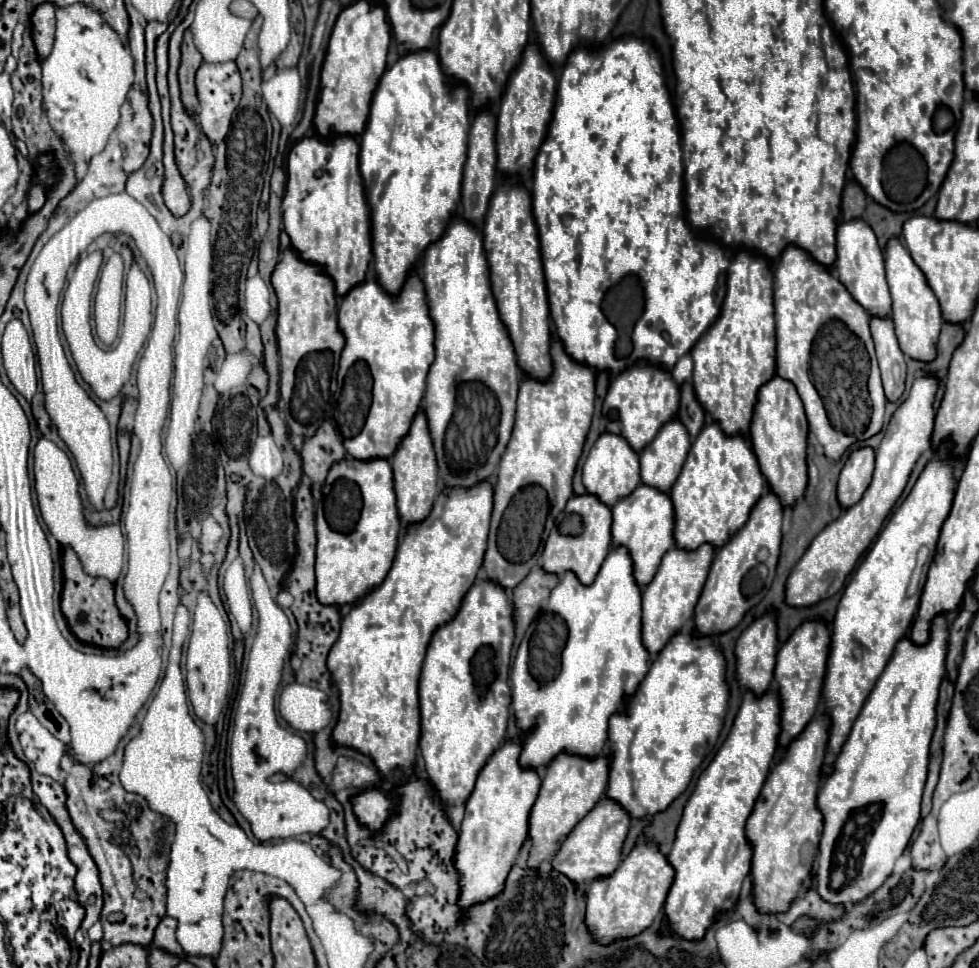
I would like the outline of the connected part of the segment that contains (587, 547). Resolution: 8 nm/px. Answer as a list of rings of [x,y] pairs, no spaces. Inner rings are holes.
[[[584,493],[584,495],[572,495],[564,507],[564,513],[578,513],[582,517],[582,533],[580,535],[560,535],[558,529],[552,529],[544,545],[542,567],[558,575],[566,573],[566,569],[574,569],[574,573],[578,573],[578,577],[582,577],[582,581],[590,585],[594,577],[598,575],[598,569],[602,561],[606,559],[606,553],[610,551],[610,545],[612,545],[612,533],[610,533],[612,509],[606,503],[602,503],[596,495]]]

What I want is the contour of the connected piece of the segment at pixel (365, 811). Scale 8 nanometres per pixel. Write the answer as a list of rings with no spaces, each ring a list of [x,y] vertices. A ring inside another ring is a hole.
[[[366,789],[354,797],[354,813],[358,813],[358,821],[366,821],[366,825],[382,825],[382,821],[386,821],[386,797],[382,797],[378,789]]]

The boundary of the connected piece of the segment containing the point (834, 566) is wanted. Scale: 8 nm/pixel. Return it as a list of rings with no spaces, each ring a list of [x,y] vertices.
[[[916,371],[908,399],[892,413],[890,423],[884,431],[882,443],[876,449],[876,469],[870,487],[858,503],[848,507],[836,521],[832,521],[808,547],[804,557],[792,569],[786,583],[786,601],[794,607],[808,607],[820,599],[826,599],[842,589],[848,573],[854,569],[858,557],[868,549],[872,539],[882,529],[884,519],[892,511],[894,503],[902,495],[908,477],[918,461],[918,457],[932,447],[934,431],[934,399],[940,387],[938,377],[924,371]]]

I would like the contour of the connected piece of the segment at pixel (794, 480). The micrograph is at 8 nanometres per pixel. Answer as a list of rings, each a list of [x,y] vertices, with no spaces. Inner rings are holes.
[[[774,375],[758,389],[754,415],[750,421],[750,441],[754,445],[762,475],[768,479],[774,493],[782,493],[782,501],[786,501],[786,507],[796,503],[806,491],[806,439],[808,421],[796,387],[790,381]]]

